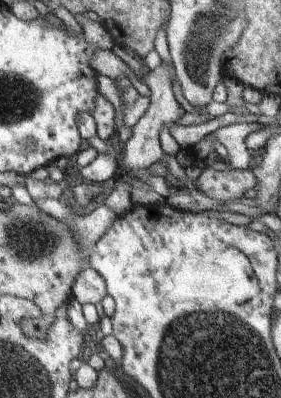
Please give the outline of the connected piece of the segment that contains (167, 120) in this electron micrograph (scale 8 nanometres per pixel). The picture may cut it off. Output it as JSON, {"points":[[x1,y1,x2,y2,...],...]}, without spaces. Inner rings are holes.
{"points":[[162,61,156,70,146,70,145,74,140,77,144,79,144,83,151,89,151,101,144,116,130,128,132,135,125,142,124,168,130,167,131,169,148,169,151,165,158,163,162,159,165,153,162,151,162,147,160,147,158,133,164,126,170,127,176,124,175,122,180,120,185,113,172,93,171,80,174,78,174,66,172,64,168,67]]}

